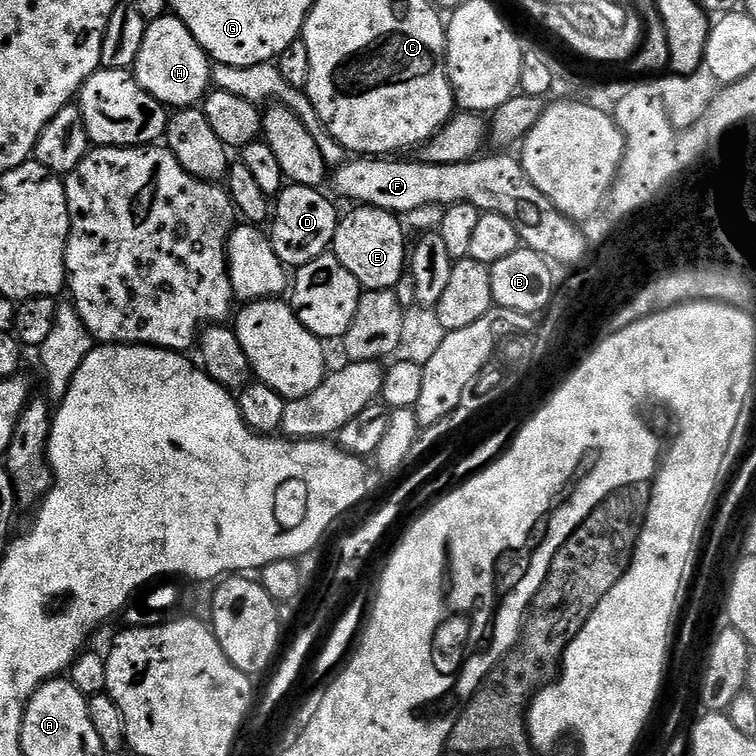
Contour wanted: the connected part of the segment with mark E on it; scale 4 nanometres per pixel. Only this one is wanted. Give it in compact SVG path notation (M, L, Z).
M356 206L339 217L332 238L331 255L359 282L361 289L386 292L395 289L396 283L406 272L404 228L397 217L380 208Z

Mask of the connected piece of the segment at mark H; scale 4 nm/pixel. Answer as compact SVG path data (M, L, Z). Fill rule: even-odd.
M165 14L147 21L146 28L136 48L136 61L130 67L135 83L159 104L172 110L190 108L203 101L214 76L213 65L186 26L177 16Z

